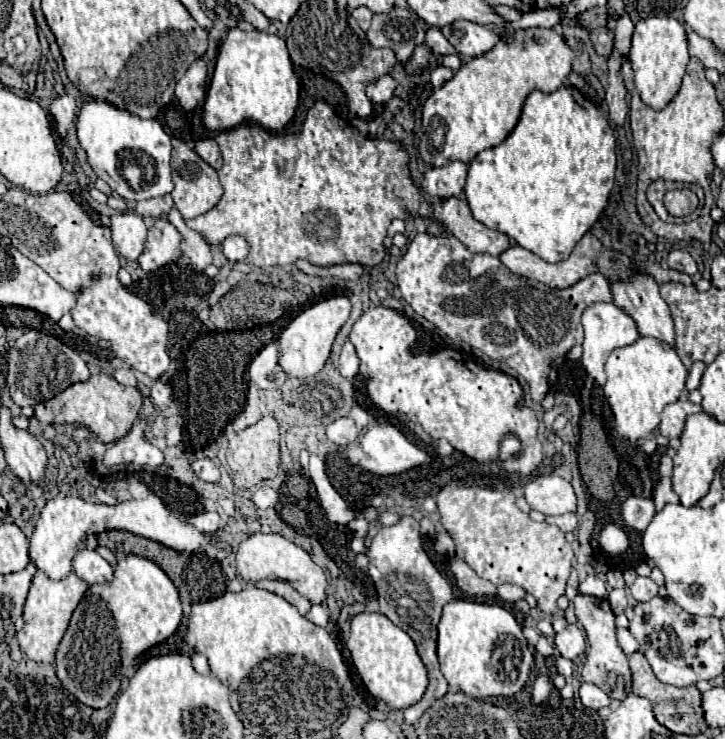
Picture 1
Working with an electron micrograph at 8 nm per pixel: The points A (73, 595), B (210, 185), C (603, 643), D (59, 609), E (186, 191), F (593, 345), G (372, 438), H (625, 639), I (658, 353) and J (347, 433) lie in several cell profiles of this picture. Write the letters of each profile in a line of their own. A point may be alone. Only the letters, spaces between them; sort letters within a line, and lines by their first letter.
A D
B E
C
F
G
H
I
J

